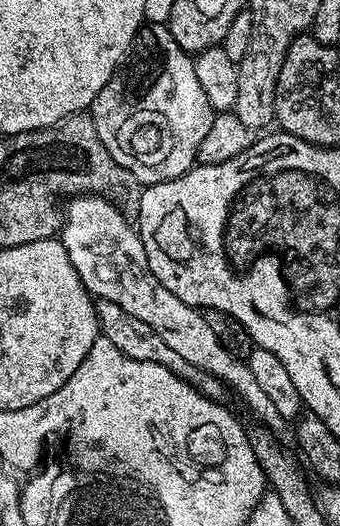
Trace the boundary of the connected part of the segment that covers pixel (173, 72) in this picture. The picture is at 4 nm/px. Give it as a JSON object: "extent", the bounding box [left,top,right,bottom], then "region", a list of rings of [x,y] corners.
{"extent":[89,24,213,187],"region":[[[163,24],[139,27],[139,33],[127,51],[125,69],[116,70],[109,84],[97,92],[89,113],[93,124],[97,124],[101,144],[109,148],[109,156],[113,156],[115,163],[130,177],[132,174],[137,181],[143,182],[144,187],[180,178],[196,165],[201,140],[205,140],[205,132],[209,132],[213,117],[205,88],[201,88],[201,80],[197,80],[192,55],[183,50],[177,40],[173,40],[170,29]]]}

